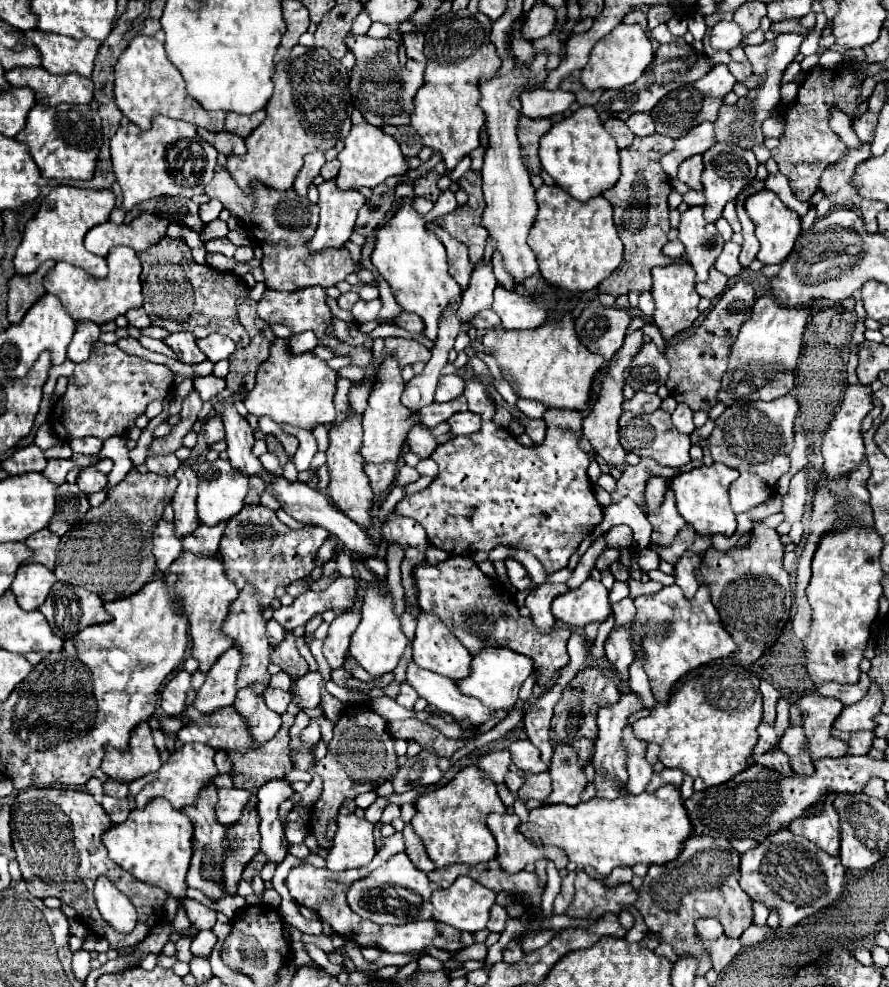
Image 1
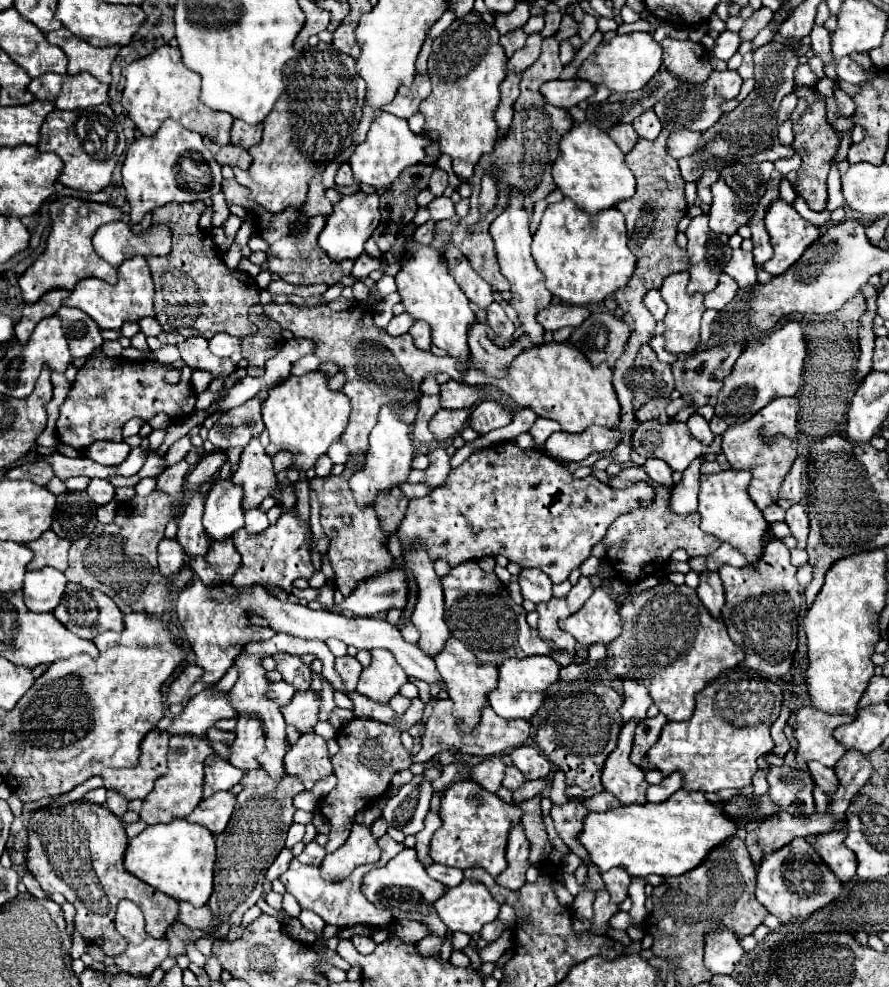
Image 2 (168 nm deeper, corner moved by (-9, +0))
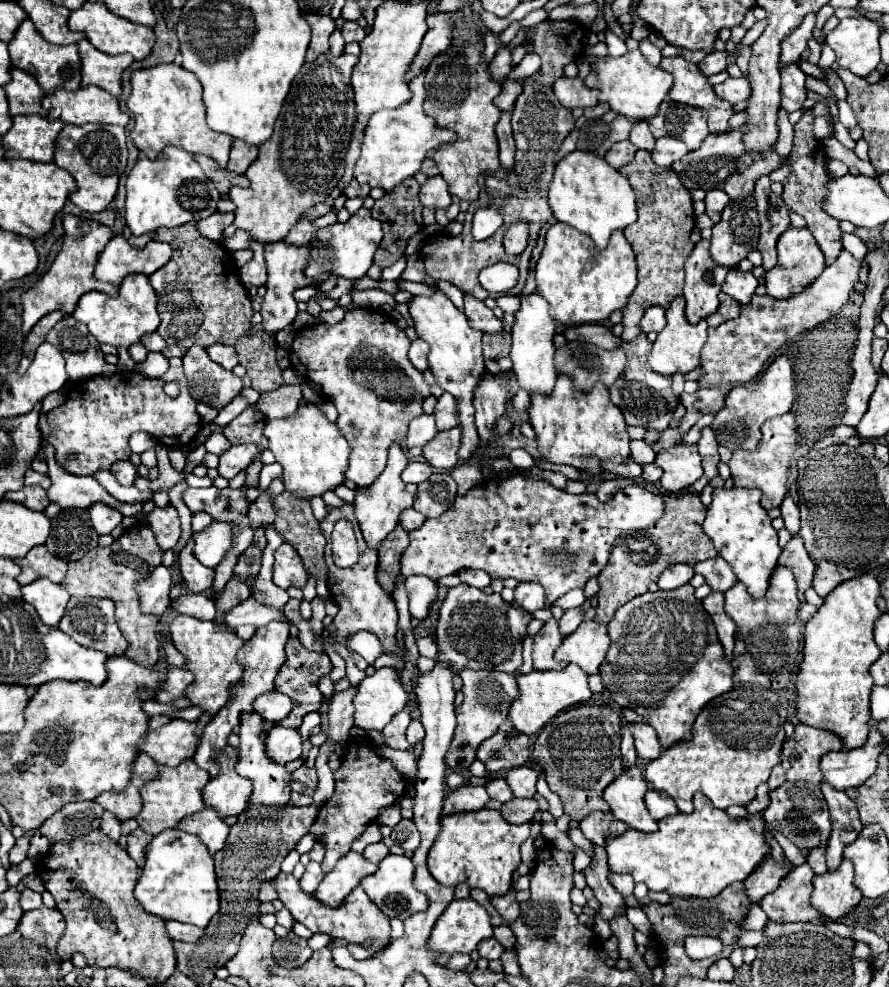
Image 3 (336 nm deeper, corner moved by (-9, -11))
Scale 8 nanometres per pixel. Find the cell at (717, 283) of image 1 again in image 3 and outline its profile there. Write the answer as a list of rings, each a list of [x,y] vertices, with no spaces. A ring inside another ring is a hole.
[[[721,293],[719,295],[719,309],[715,315],[709,315],[707,317],[707,323],[709,327],[719,327],[721,323],[725,321],[731,321],[731,319],[737,319],[739,317],[739,311],[741,311],[741,305],[735,303],[727,293]]]

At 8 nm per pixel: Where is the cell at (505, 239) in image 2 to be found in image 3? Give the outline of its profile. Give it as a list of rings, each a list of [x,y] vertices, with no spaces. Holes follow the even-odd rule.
[[[531,293],[521,299],[521,309],[515,313],[515,325],[513,325],[513,345],[511,345],[511,371],[517,377],[517,383],[521,389],[525,389],[529,395],[551,395],[551,389],[557,381],[557,373],[553,367],[553,335],[557,331],[557,323],[551,319],[547,311],[547,301],[539,297],[537,293]]]

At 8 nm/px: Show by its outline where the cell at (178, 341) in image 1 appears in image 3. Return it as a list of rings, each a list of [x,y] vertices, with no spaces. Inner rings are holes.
[[[193,345],[183,357],[185,377],[189,381],[189,393],[195,401],[203,401],[215,409],[223,409],[229,401],[233,401],[243,383],[231,371],[213,363],[207,351],[199,345]]]

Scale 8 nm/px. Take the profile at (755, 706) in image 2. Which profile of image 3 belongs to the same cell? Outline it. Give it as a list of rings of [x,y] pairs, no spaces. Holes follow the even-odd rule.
[[[735,687],[733,691],[723,693],[705,705],[693,725],[693,739],[665,749],[659,759],[647,765],[645,779],[651,783],[653,789],[665,791],[675,801],[681,813],[693,811],[695,791],[703,791],[717,809],[727,809],[731,805],[747,805],[755,799],[757,785],[765,783],[771,775],[771,769],[781,763],[779,753],[785,741],[785,721],[787,711],[781,707],[779,695],[775,691],[761,687]]]

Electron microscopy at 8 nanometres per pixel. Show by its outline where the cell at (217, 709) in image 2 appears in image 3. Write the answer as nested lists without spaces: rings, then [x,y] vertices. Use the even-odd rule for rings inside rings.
[[[173,719],[159,729],[149,729],[147,737],[137,745],[137,751],[149,755],[159,765],[177,767],[181,761],[194,756],[201,740],[196,729],[195,723]]]

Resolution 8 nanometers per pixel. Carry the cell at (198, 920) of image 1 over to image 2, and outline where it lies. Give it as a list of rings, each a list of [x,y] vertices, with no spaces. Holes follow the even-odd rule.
[[[181,902],[179,904],[179,922],[193,928],[193,930],[209,930],[215,926],[213,922],[213,912],[205,906],[201,908],[195,908],[193,904],[187,904],[187,902]]]

